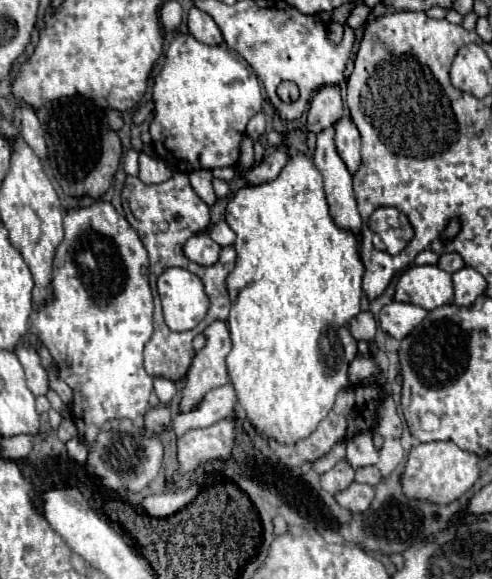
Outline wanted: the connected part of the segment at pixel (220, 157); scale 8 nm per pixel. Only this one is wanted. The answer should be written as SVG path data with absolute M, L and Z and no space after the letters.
M179 34L165 52L165 66L155 78L153 88L155 114L149 124L149 134L157 156L171 168L183 174L193 170L213 170L221 166L235 166L239 162L239 148L245 136L247 122L261 110L261 88L255 72L239 58L219 46L197 42L191 34Z

